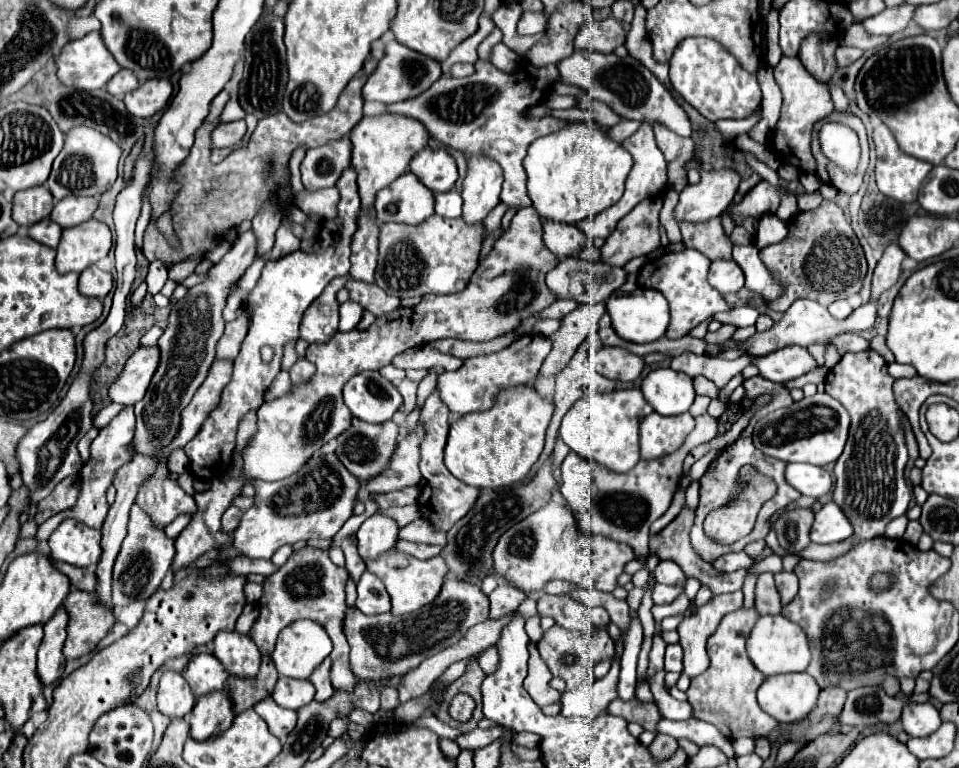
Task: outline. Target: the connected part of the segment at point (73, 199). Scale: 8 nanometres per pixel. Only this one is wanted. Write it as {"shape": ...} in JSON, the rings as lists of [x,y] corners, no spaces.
{"shape":[[[67,195],[65,199],[57,201],[49,219],[55,221],[57,225],[65,227],[75,227],[87,219],[93,217],[97,209],[97,199],[95,197],[81,197],[81,195]]]}

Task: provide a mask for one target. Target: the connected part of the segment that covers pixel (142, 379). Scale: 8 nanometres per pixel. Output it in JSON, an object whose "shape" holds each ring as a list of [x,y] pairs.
{"shape":[[[139,347],[125,363],[119,377],[109,385],[109,399],[133,407],[147,391],[157,367],[157,347]]]}

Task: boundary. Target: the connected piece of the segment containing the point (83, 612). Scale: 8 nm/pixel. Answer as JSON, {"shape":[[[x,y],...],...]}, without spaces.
{"shape":[[[71,591],[61,607],[69,615],[67,639],[63,645],[63,653],[69,659],[79,659],[89,653],[115,625],[111,609],[97,605],[93,593]]]}

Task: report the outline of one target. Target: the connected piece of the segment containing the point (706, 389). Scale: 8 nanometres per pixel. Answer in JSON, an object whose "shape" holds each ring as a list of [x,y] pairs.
{"shape":[[[695,377],[693,381],[695,381],[695,393],[697,393],[697,395],[707,395],[707,397],[711,397],[711,399],[717,399],[719,389],[717,389],[717,385],[715,385],[713,381],[709,381],[709,379],[705,379],[705,377]]]}

